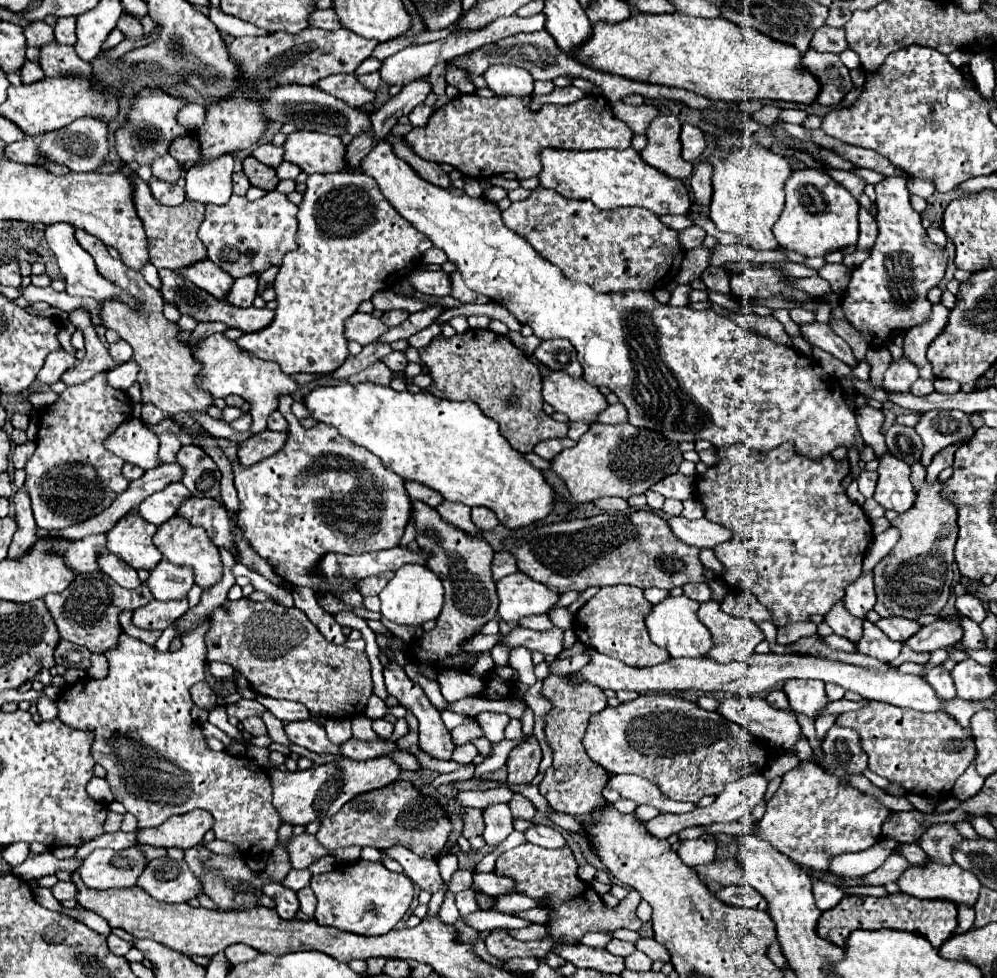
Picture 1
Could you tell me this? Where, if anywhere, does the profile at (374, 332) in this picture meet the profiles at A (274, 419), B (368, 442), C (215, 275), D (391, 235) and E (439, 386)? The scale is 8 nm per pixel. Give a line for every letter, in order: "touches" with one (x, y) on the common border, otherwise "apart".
A: apart
B: apart
C: apart
D: touches (344, 326)
E: apart

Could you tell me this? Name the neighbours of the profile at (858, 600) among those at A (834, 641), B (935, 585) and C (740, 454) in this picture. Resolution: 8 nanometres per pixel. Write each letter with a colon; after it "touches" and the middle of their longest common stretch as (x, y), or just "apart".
A: apart
B: touches (873, 589)
C: touches (849, 585)

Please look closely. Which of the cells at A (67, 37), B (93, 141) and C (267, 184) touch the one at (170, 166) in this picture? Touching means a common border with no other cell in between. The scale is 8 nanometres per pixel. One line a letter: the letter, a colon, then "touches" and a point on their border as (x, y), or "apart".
A: apart
B: apart
C: apart

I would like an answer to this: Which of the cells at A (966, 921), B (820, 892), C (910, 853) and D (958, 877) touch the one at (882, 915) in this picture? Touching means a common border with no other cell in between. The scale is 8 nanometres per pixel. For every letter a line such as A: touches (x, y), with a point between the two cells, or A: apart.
A: touches (957, 919)
B: touches (834, 905)
C: apart
D: touches (928, 898)

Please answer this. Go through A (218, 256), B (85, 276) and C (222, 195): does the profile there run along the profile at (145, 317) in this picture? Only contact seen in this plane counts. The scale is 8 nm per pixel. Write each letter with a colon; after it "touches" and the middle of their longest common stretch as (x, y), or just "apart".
A: apart
B: touches (107, 279)
C: apart

